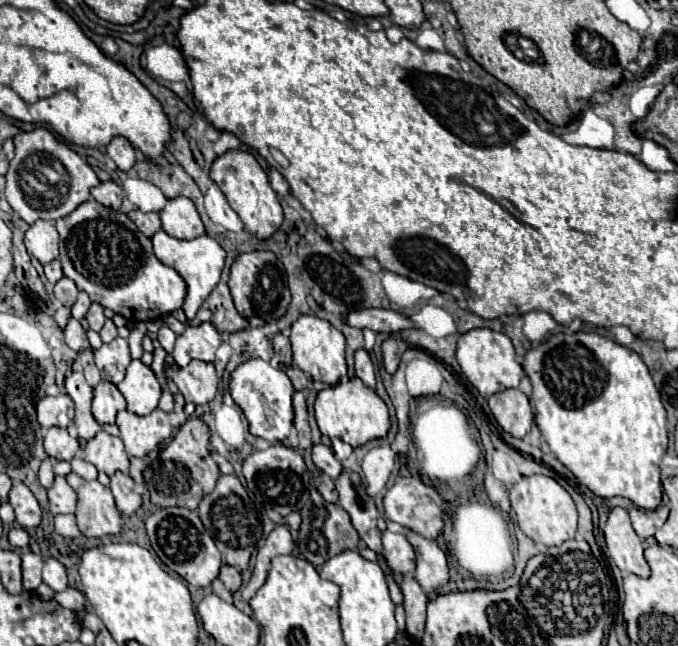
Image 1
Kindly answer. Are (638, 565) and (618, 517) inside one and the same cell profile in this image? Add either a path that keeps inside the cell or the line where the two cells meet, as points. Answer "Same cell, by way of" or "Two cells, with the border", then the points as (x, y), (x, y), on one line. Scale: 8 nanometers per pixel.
Same cell, by way of (624, 544)

